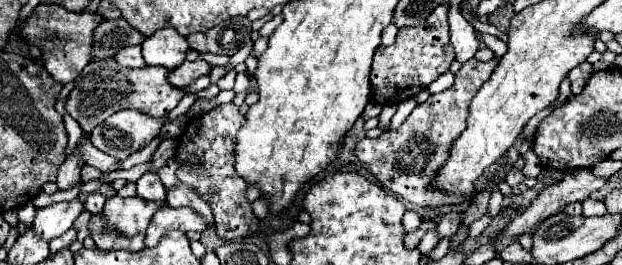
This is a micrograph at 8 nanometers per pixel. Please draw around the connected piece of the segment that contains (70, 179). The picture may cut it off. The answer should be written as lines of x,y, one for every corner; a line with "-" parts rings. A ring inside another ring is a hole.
74,150
72,154
68,154
68,158
64,160
64,164
58,168
58,188
66,190
72,188
78,180
80,180
80,170
84,166
84,160
80,158
80,154

